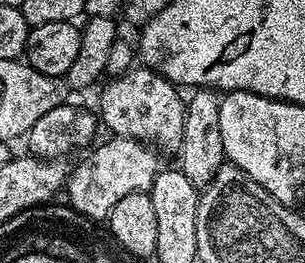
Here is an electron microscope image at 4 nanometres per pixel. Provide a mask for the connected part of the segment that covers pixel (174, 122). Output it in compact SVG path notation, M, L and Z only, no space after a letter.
M132 68L119 78L112 78L99 94L98 117L117 138L135 138L156 151L178 151L183 142L184 95L174 82L163 78L154 70Z

